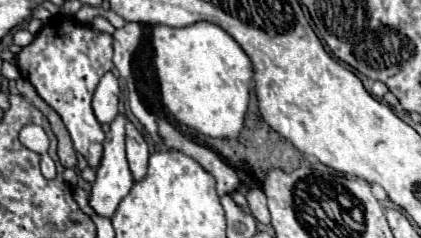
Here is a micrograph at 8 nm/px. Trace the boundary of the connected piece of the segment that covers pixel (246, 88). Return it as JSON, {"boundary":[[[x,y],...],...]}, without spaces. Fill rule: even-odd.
{"boundary":[[[198,22],[186,28],[152,28],[156,50],[154,64],[158,72],[162,103],[180,124],[194,128],[210,138],[238,138],[244,128],[250,102],[250,80],[254,68],[250,56],[220,26]],[[170,56],[176,56],[170,60]]]}

